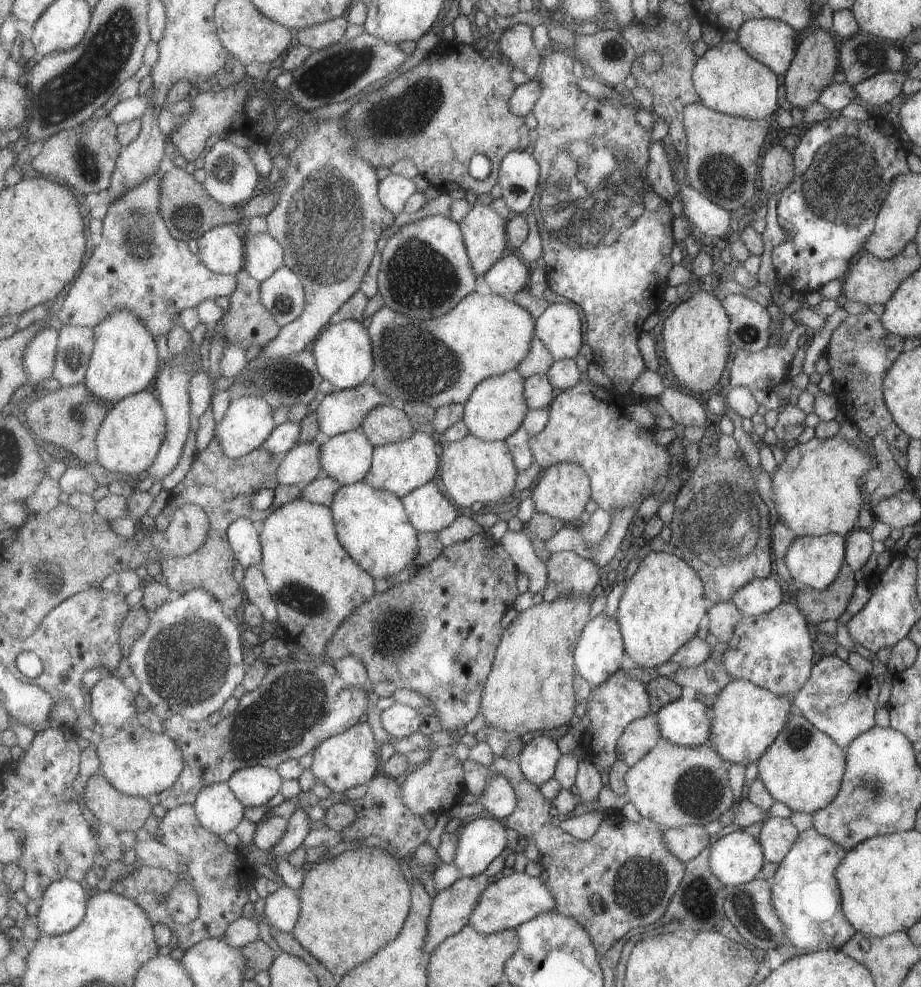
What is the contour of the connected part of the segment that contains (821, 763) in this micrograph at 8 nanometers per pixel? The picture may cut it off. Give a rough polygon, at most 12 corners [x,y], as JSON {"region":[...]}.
{"region":[[803,715],[756,761],[775,801],[813,814],[846,754]]}

